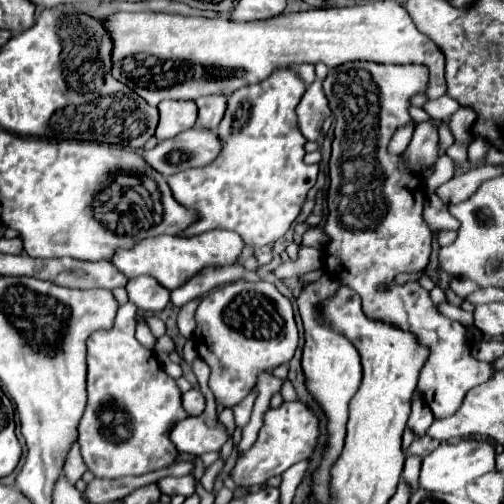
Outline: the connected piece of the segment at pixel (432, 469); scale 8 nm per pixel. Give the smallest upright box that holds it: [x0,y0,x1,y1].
[420,440,496,492]

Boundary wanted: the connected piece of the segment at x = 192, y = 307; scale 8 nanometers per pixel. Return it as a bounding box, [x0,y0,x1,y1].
[178,300,200,338]

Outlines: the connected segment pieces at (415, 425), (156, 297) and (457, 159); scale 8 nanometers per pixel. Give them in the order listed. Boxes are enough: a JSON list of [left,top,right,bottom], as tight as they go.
[[408,398,434,436],[126,276,170,312],[446,142,466,164]]

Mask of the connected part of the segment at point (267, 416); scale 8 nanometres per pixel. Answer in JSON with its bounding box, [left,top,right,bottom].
[232,402,318,488]

